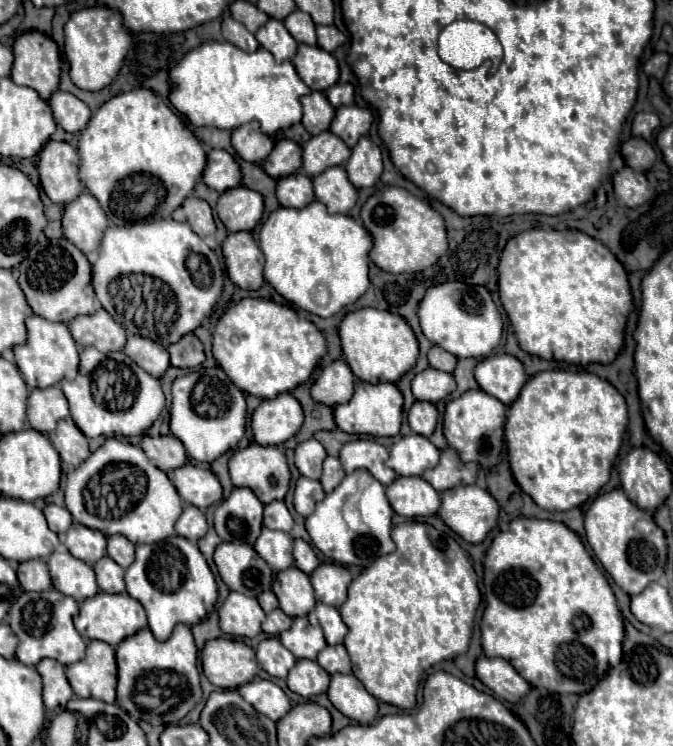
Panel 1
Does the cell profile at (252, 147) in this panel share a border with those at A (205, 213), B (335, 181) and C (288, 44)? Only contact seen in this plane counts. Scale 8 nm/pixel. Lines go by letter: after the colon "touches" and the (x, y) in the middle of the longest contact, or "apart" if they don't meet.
A: apart
B: apart
C: apart

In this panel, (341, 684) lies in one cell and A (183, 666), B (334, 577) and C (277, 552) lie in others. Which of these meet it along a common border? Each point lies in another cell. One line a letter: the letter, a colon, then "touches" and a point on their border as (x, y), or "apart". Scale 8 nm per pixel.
A: apart
B: apart
C: apart

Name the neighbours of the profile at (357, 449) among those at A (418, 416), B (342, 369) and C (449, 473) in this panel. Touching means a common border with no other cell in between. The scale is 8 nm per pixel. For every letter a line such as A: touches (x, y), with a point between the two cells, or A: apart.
A: apart
B: apart
C: apart

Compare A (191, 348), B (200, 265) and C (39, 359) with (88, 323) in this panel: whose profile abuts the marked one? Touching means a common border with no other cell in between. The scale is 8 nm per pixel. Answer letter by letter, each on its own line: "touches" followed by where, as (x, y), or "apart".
A: apart
B: touches (114, 318)
C: touches (72, 335)

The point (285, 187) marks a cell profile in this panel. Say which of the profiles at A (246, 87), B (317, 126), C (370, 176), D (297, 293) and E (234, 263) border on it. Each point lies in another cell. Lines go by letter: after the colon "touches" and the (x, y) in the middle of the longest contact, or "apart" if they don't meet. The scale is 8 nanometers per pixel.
A: apart
B: apart
C: apart
D: touches (297, 207)
E: apart

